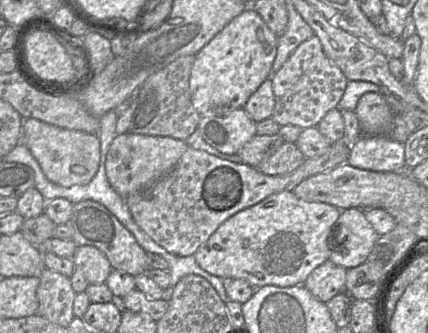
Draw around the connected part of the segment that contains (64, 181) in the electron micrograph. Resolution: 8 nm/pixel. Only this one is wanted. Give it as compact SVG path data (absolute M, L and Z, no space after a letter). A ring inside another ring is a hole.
M22 118L20 143L29 148L46 178L59 186L86 185L98 171L101 144L97 133L62 128L35 118Z

